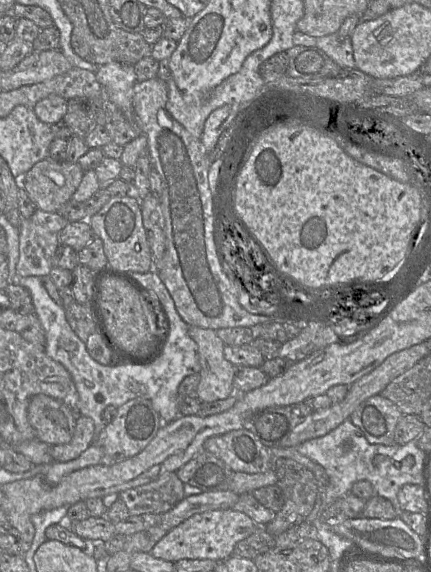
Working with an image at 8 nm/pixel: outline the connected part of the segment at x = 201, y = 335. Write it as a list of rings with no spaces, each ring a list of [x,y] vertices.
[[[189,326],[188,333],[198,347],[200,382],[195,394],[197,399],[208,403],[234,394],[236,366],[225,358],[225,345],[216,331]]]

